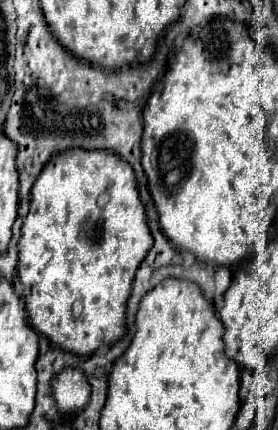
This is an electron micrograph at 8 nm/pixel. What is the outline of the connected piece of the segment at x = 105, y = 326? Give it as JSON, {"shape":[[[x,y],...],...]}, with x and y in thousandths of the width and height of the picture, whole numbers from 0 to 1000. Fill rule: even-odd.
{"shape":[[[241,351],[198,360],[126,421],[104,500],[76,533],[61,635],[83,658],[97,747],[205,812],[291,830],[335,826],[363,802],[406,802],[450,779],[471,658],[550,570],[478,393],[450,379],[450,407],[435,412],[435,384],[442,374],[392,351]]]}

